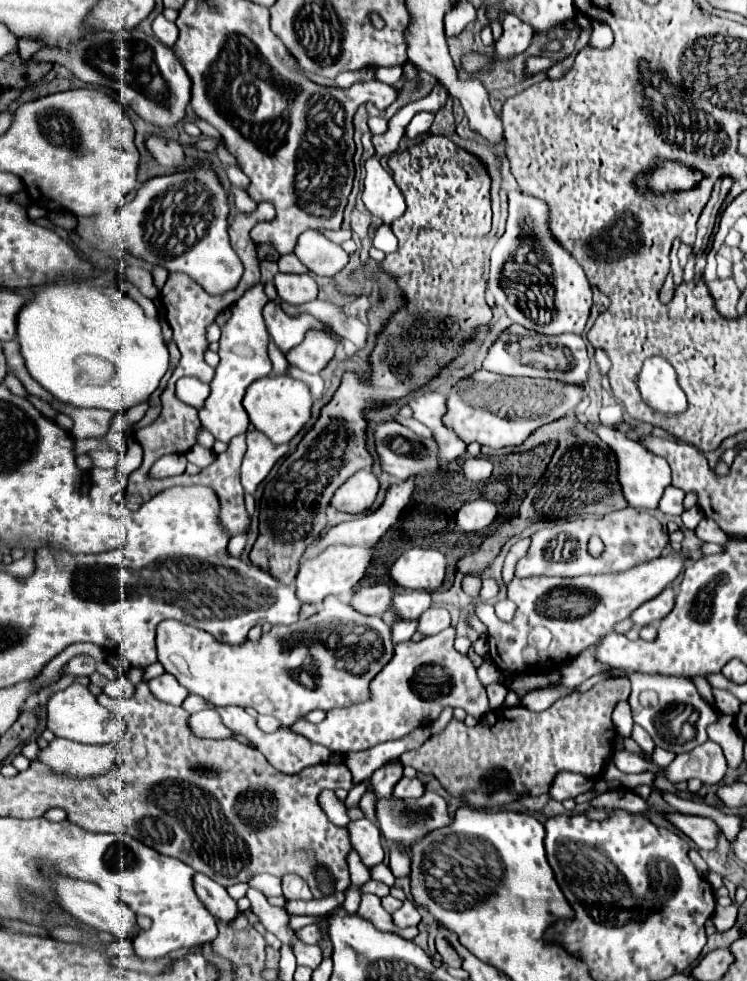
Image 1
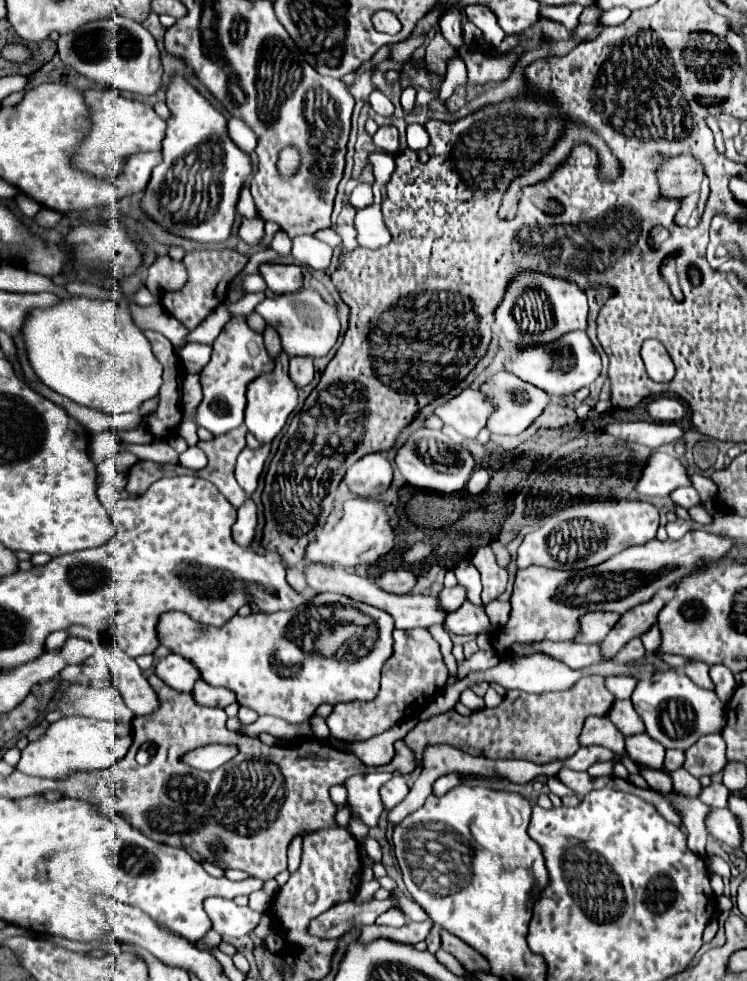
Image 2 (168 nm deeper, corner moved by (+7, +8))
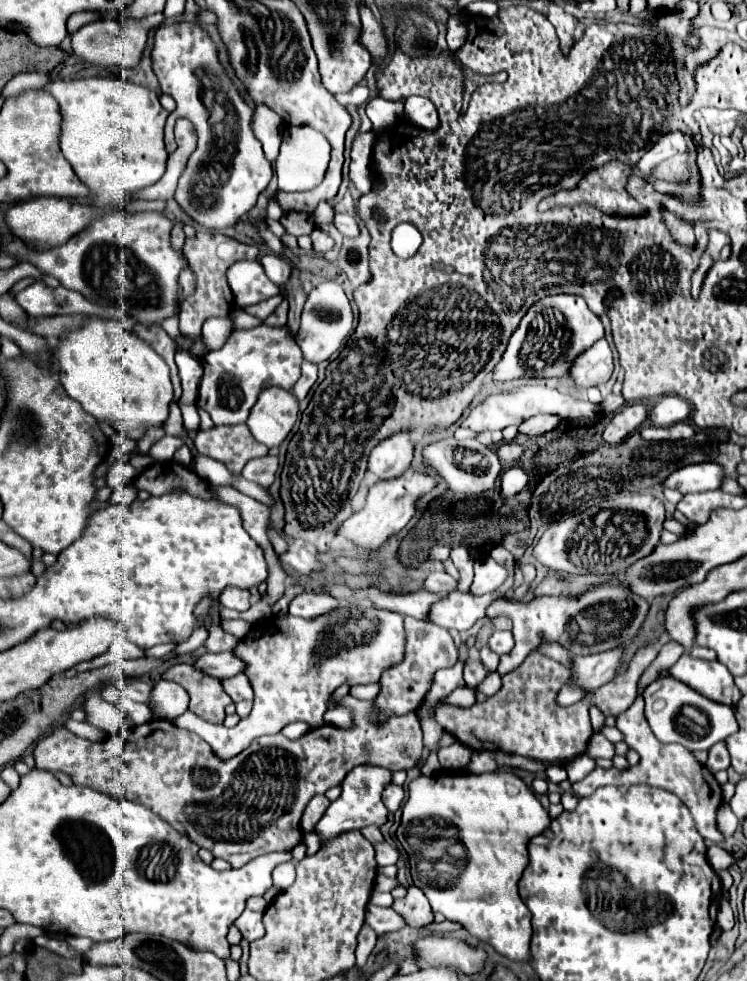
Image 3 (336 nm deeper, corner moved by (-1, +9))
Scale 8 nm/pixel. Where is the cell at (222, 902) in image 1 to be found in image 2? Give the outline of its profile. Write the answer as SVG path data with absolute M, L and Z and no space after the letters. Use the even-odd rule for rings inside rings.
M212 896L204 900L204 910L212 920L212 928L222 938L240 938L254 930L260 922L260 914L248 906L236 906L232 900Z

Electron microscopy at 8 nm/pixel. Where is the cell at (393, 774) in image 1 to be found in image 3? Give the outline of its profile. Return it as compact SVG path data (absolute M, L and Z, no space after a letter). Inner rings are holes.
M378 765L354 767L342 783L342 795L326 809L324 817L314 827L314 833L318 835L320 843L336 839L346 831L362 829L366 825L384 825L388 821L388 809L384 807L380 795L388 783L390 783L390 771L386 771L384 767Z

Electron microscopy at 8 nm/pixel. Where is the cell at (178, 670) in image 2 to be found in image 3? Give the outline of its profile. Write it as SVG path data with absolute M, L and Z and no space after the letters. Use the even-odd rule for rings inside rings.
M206 653L196 661L196 667L208 671L210 675L216 675L218 679L234 677L246 671L246 663L234 653Z

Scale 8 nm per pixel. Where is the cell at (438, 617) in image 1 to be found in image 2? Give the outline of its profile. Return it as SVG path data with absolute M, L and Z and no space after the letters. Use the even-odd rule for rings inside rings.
M454 586L454 588L444 588L438 594L438 604L444 612L454 612L456 608L462 606L462 602L466 600L466 590L462 586Z

